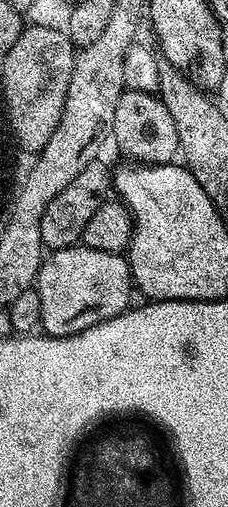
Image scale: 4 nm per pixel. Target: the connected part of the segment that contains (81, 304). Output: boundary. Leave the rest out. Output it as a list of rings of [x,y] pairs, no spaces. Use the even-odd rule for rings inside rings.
[[[83,246],[55,248],[43,259],[36,281],[41,331],[48,336],[71,336],[116,318],[129,306],[131,287],[130,262],[125,255]]]

